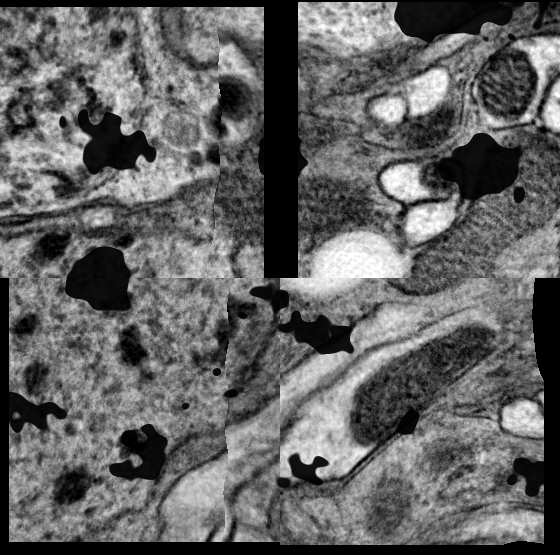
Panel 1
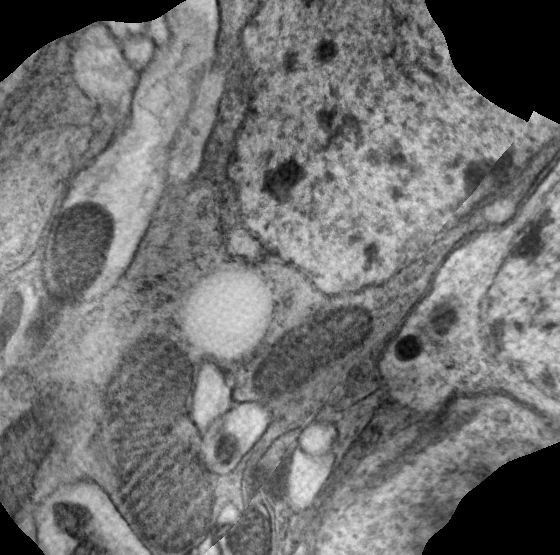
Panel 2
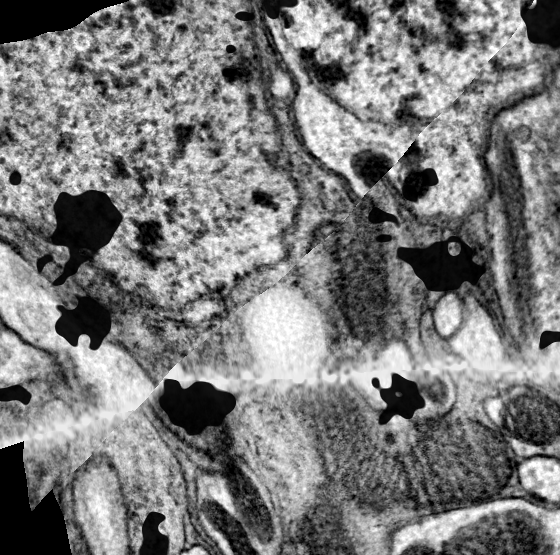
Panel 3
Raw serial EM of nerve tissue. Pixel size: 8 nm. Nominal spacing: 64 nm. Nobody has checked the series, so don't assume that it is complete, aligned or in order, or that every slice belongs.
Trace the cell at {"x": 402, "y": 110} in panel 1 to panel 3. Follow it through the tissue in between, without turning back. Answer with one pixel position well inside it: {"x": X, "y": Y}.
{"x": 446, "y": 313}

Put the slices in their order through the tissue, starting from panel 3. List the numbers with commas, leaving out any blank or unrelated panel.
3, 2, 1

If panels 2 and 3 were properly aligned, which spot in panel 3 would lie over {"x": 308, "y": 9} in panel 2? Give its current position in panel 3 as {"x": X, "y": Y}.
{"x": 18, "y": 142}

